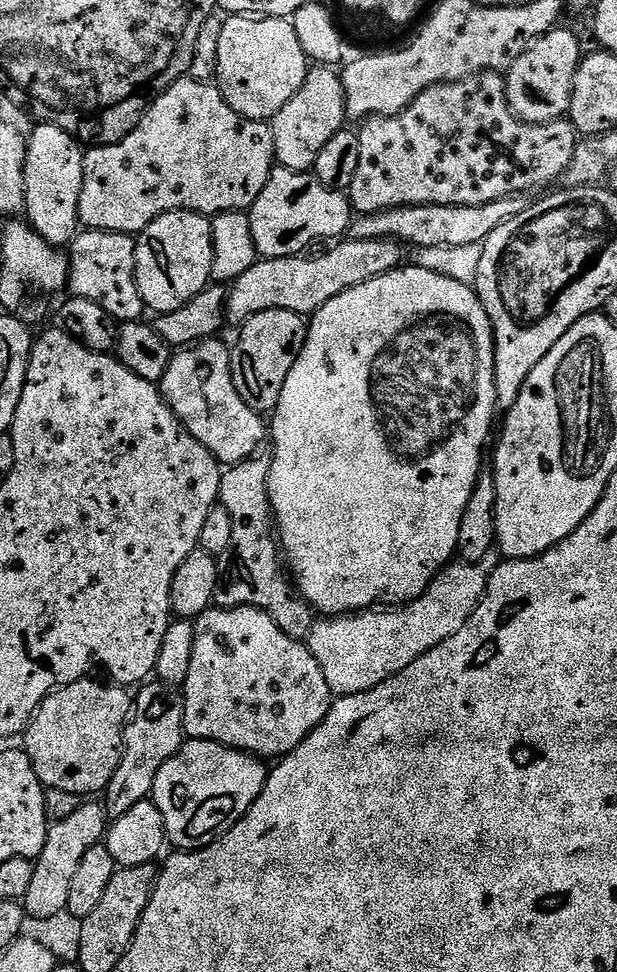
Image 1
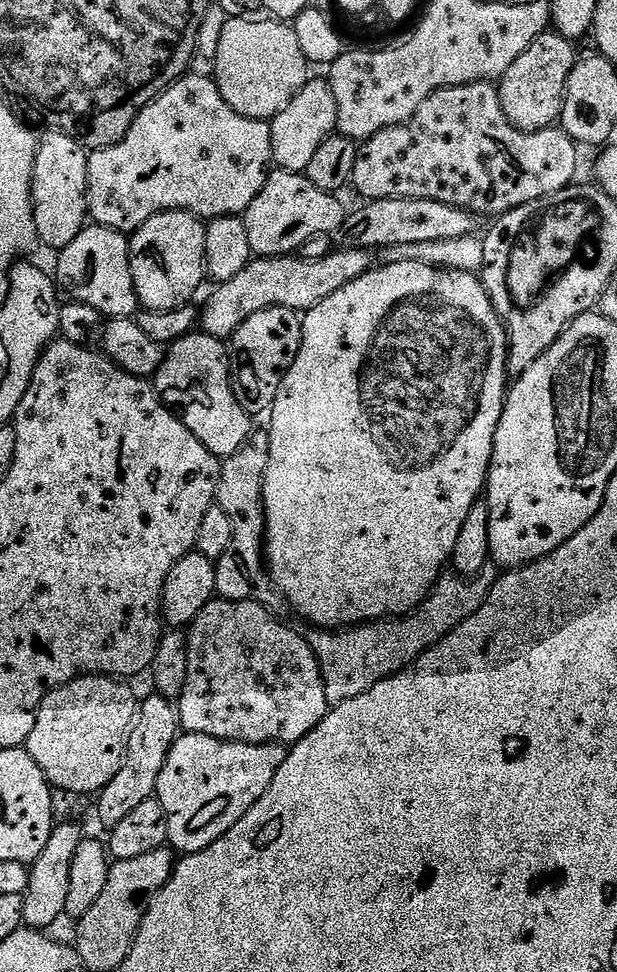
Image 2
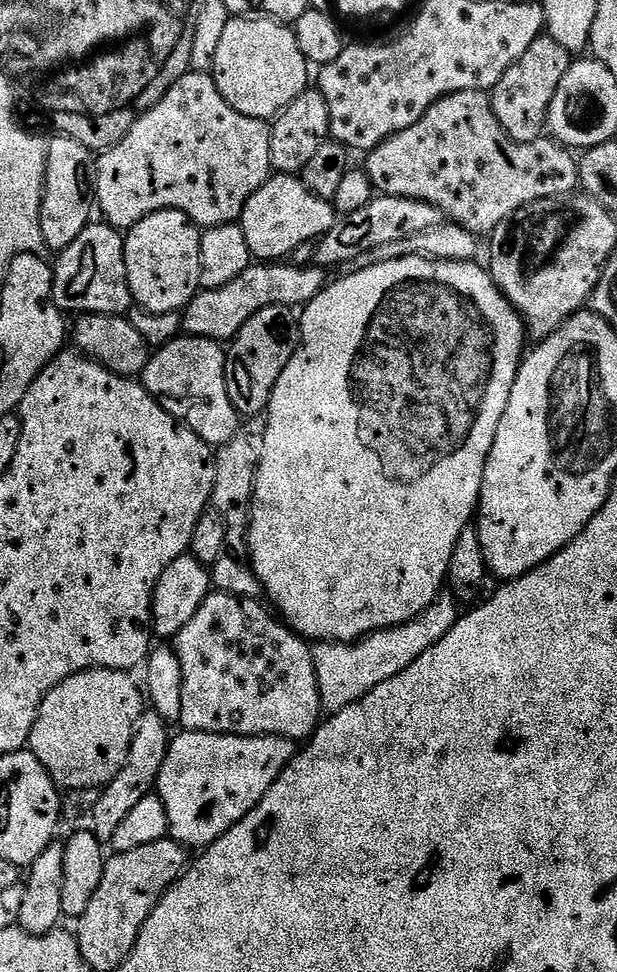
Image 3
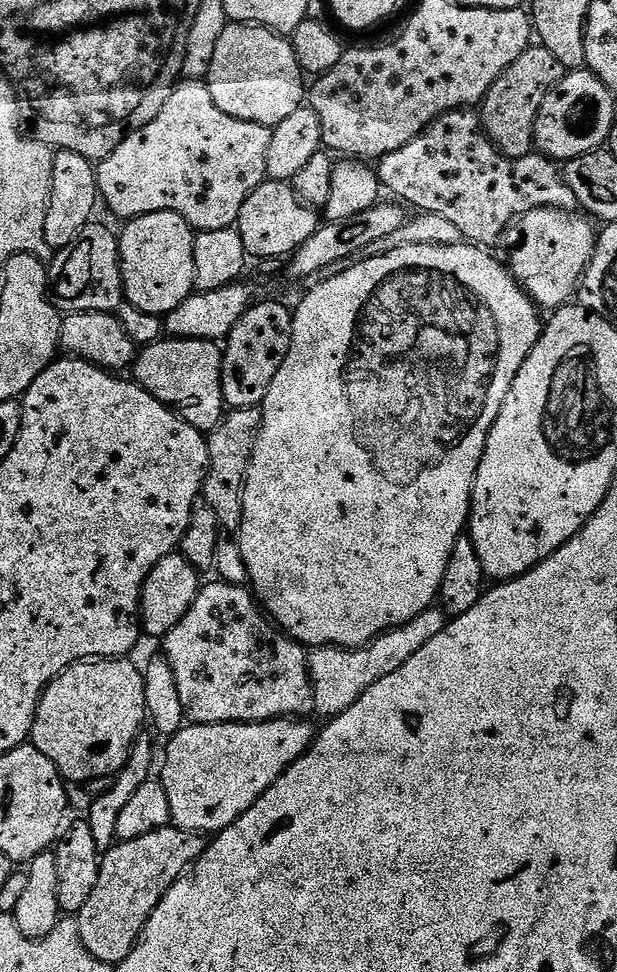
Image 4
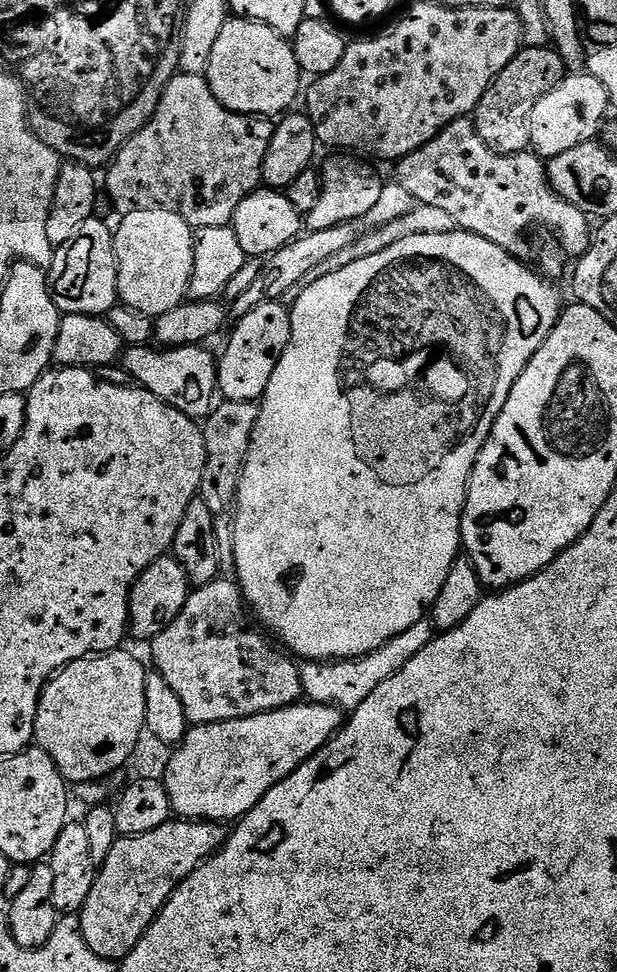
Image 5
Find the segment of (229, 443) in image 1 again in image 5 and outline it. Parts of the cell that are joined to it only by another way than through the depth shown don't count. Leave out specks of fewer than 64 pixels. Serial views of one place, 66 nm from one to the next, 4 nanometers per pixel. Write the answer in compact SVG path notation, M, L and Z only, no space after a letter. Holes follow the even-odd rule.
M187 344L165 351L165 356L156 356L155 347L132 346L123 353L122 365L139 387L157 396L169 408L200 422L213 415L212 403L218 400L218 360L206 349L198 344Z

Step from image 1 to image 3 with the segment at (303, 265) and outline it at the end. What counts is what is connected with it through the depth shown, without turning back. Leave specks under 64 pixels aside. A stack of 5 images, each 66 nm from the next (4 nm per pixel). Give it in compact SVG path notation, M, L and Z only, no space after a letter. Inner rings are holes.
M253 262L248 265L238 278L226 282L226 286L221 288L206 288L197 292L196 297L188 303L188 307L182 312L182 328L189 336L201 336L207 340L218 340L230 342L258 314L258 310L266 310L270 306L282 306L283 308L295 309L297 306L309 304L317 294L326 287L324 280L325 269L320 266L312 268L295 268L292 262Z

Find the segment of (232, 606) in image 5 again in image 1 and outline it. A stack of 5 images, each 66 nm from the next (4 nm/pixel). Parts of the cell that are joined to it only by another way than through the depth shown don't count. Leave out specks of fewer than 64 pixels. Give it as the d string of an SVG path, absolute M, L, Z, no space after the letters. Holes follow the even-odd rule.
M249 604L241 608L222 608L213 606L196 617L194 621L196 633L194 634L194 654L190 657L190 674L186 674L186 682L182 686L184 697L184 734L185 737L194 740L209 740L225 744L228 748L237 748L240 752L250 752L253 756L269 758L283 758L289 752L294 751L301 742L310 735L326 718L326 714L332 708L333 695L330 686L326 686L326 678L322 674L322 666L314 662L314 654L310 654L307 643L303 640L295 640L290 634L286 634L260 608L251 608Z

